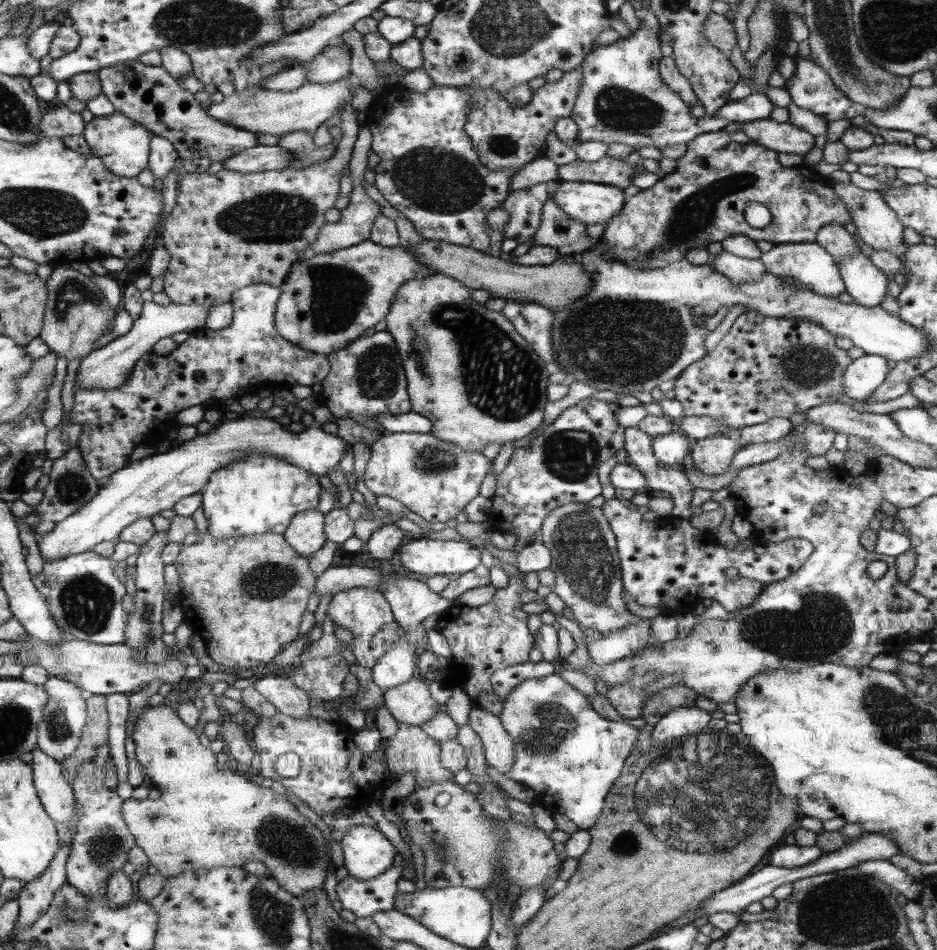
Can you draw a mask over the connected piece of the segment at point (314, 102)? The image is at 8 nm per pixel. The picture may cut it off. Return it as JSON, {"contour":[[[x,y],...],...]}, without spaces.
{"contour":[[[352,74],[333,83],[304,83],[298,90],[292,92],[263,89],[251,96],[240,96],[235,92],[225,96],[219,104],[206,104],[208,116],[216,121],[230,124],[240,130],[248,130],[258,135],[270,134],[284,136],[292,132],[312,132],[314,134],[321,124],[339,113],[345,102],[352,100],[351,84],[361,80]]]}

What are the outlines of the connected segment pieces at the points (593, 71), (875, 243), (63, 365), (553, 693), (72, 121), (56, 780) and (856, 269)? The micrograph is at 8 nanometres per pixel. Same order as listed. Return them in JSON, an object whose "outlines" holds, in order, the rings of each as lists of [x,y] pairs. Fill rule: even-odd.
{"outlines":[[[[637,6],[636,14],[640,16],[640,26],[636,33],[631,32],[630,36],[621,37],[612,44],[593,48],[586,54],[584,62],[582,62],[583,85],[570,116],[578,126],[576,143],[598,141],[609,145],[612,142],[622,142],[622,144],[632,147],[641,144],[653,145],[654,148],[661,149],[671,144],[694,141],[700,134],[723,130],[728,124],[734,122],[756,122],[756,120],[770,118],[774,108],[773,104],[763,92],[757,93],[756,91],[742,100],[730,100],[728,104],[722,105],[715,115],[694,118],[686,102],[682,101],[680,95],[672,91],[659,75],[658,63],[663,56],[658,36],[661,29],[656,15],[640,6]]],[[[832,180],[833,191],[846,205],[851,216],[851,221],[856,225],[857,233],[862,240],[870,245],[875,251],[892,251],[898,256],[903,255],[908,244],[903,242],[904,225],[897,217],[896,211],[888,206],[882,193],[860,188],[854,183],[836,183]]],[[[63,356],[58,357],[55,368],[56,374],[51,386],[47,390],[47,402],[44,405],[45,410],[41,417],[42,423],[48,430],[54,429],[61,423],[63,405],[60,397],[66,377],[66,368],[68,368],[67,360]]],[[[556,673],[521,682],[502,702],[503,709],[499,717],[514,740],[515,755],[515,763],[505,775],[536,792],[544,792],[544,806],[552,807],[580,829],[588,830],[600,816],[606,795],[618,780],[625,760],[632,752],[639,729],[626,721],[613,721],[598,714],[588,702],[587,696]]],[[[62,107],[48,112],[40,121],[40,134],[46,138],[60,138],[82,135],[84,120],[78,112]]],[[[36,746],[31,754],[33,758],[29,764],[34,770],[34,783],[44,810],[56,822],[69,824],[76,800],[71,784],[63,775],[63,766],[40,750],[40,746]]],[[[862,251],[841,256],[838,269],[845,291],[854,299],[854,303],[867,307],[880,305],[890,279],[872,263],[870,257]]]]}

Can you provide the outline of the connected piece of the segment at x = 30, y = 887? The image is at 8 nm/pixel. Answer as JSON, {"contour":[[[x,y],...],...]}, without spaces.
{"contour":[[[66,843],[57,852],[47,872],[31,884],[24,885],[18,895],[19,915],[15,926],[28,928],[48,910],[55,892],[67,882],[65,862],[69,855]]]}

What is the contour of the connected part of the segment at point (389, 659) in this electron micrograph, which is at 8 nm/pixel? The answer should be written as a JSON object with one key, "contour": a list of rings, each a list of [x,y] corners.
{"contour":[[[405,635],[401,636],[395,648],[380,657],[371,669],[373,681],[384,691],[417,676],[416,649]]]}

